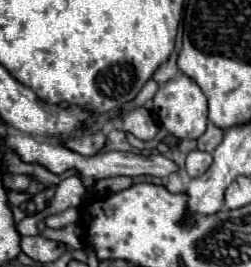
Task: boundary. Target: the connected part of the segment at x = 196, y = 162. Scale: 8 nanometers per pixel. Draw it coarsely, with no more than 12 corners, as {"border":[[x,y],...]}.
{"border":[[192,151],[186,157],[188,177],[200,177],[212,165],[212,155]]}

